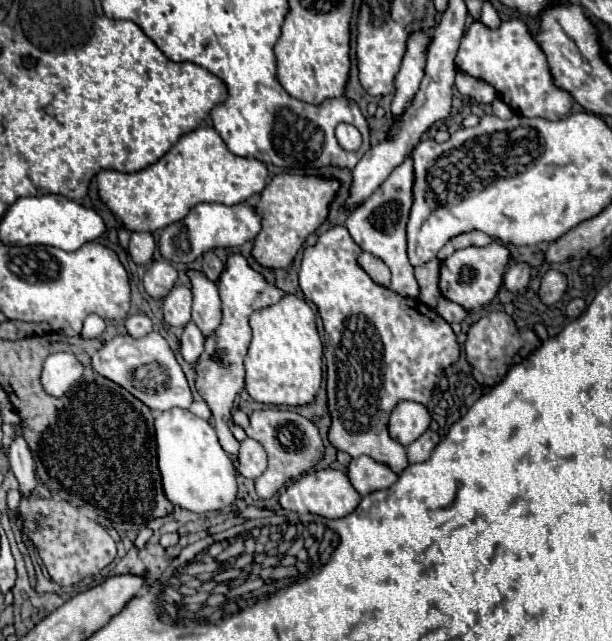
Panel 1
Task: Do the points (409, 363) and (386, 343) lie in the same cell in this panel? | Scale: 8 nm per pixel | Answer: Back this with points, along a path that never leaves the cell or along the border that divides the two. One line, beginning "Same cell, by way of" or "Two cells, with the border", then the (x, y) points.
Same cell, by way of (397, 356)

